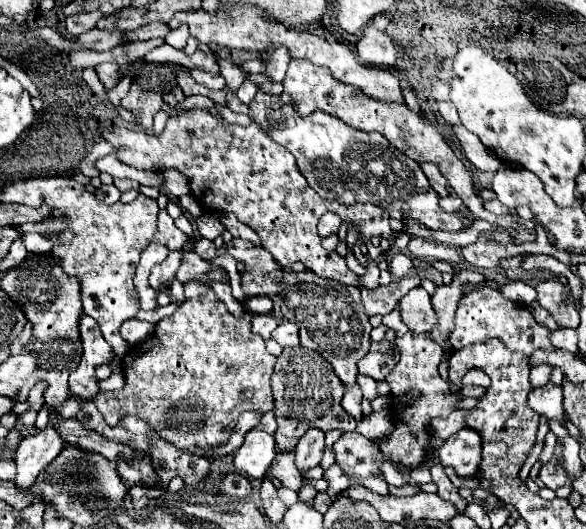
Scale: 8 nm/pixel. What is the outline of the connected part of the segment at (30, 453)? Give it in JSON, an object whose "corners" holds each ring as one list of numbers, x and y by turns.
{"corners":[[52,423,38,435,28,435,16,451,16,487,20,491,30,491,42,469,52,463,52,459,62,451,62,437,52,427]]}

